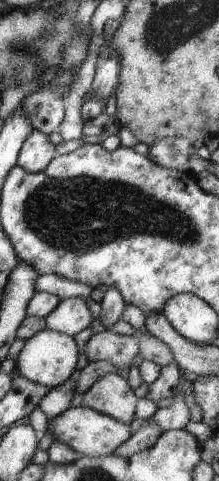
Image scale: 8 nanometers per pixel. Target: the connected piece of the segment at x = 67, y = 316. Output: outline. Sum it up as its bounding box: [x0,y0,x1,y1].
[45,297,92,336]

